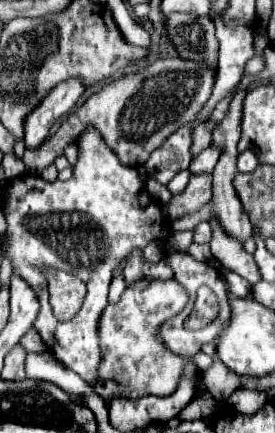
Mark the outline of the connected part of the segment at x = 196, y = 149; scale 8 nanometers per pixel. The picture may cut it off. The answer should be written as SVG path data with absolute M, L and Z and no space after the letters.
M208 123L208 127L194 127L192 129L192 147L190 147L190 153L192 157L196 157L202 149L206 149L210 145L210 131L212 131L214 123Z

